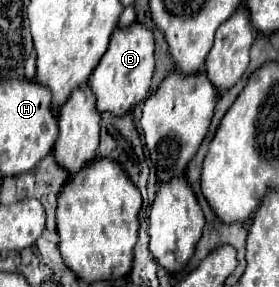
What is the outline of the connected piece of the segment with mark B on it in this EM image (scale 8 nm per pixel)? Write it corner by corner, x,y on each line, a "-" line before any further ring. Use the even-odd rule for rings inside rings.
134,21
128,27
116,27
108,51
96,65
92,77
88,79
94,95
96,95
96,107
98,111
110,111
112,115
124,115
130,113
136,103
146,99
150,81
154,73
154,35
152,31
140,23

